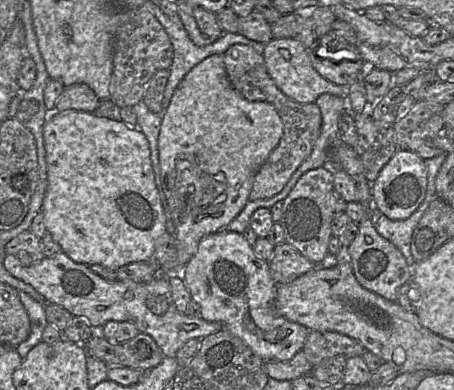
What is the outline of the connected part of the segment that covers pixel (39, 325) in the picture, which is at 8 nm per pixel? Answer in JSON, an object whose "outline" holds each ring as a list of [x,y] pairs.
{"outline":[[[18,291],[18,294],[31,322],[29,337],[16,347],[20,357],[24,359],[33,347],[43,342],[42,335],[48,325],[48,321],[43,303],[37,302],[26,292]]]}

